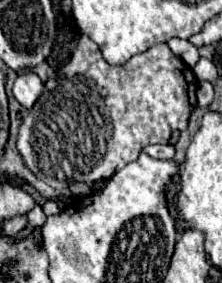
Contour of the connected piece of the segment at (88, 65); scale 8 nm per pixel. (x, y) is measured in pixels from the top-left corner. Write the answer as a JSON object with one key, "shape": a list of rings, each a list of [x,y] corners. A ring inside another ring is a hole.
{"shape":[[[82,34],[68,64],[46,82],[44,92],[24,118],[18,152],[34,176],[56,190],[74,182],[98,182],[112,178],[116,170],[136,160],[144,146],[166,144],[172,130],[186,128],[194,108],[194,74],[172,54],[168,44],[156,44],[122,66],[110,66],[96,42]],[[186,78],[192,78],[192,102]]]}

